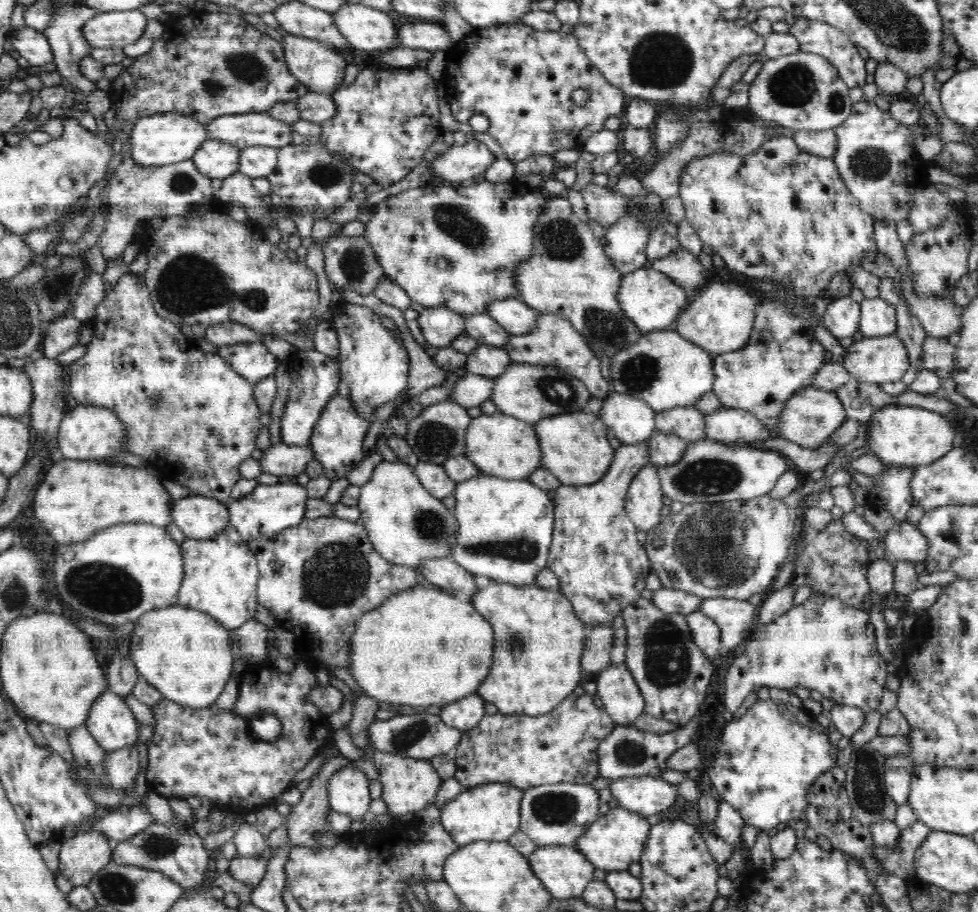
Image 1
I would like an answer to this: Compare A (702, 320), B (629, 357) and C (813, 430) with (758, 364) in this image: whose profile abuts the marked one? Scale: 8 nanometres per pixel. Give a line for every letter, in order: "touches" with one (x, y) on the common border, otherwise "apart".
A: touches (749, 333)
B: touches (714, 373)
C: touches (785, 404)

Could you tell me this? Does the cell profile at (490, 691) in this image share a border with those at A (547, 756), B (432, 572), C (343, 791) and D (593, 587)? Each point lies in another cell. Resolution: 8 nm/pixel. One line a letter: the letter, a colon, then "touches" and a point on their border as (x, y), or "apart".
A: touches (541, 714)
B: touches (475, 591)
C: apart
D: touches (573, 608)

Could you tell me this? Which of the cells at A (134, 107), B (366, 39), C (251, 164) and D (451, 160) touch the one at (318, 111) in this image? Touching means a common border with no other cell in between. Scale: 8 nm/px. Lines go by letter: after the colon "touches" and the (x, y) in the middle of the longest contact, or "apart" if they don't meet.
A: touches (301, 95)
B: apart
C: apart
D: apart

